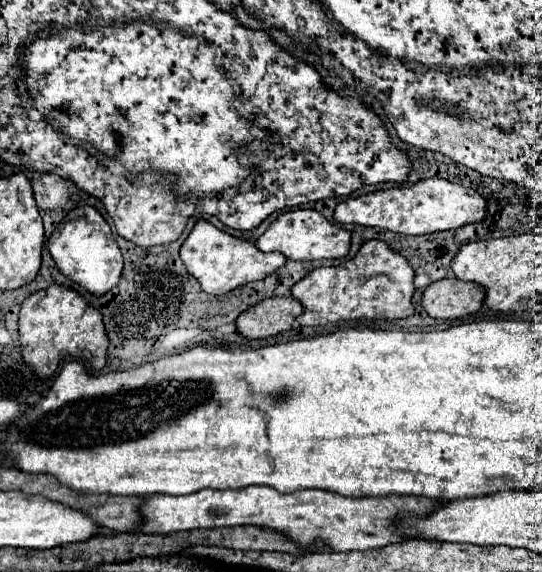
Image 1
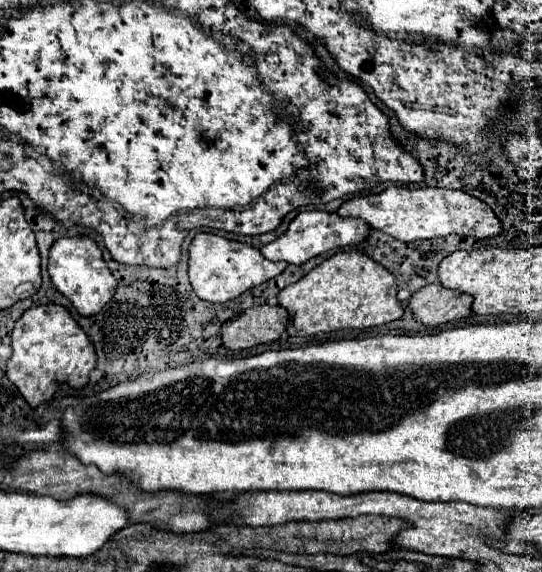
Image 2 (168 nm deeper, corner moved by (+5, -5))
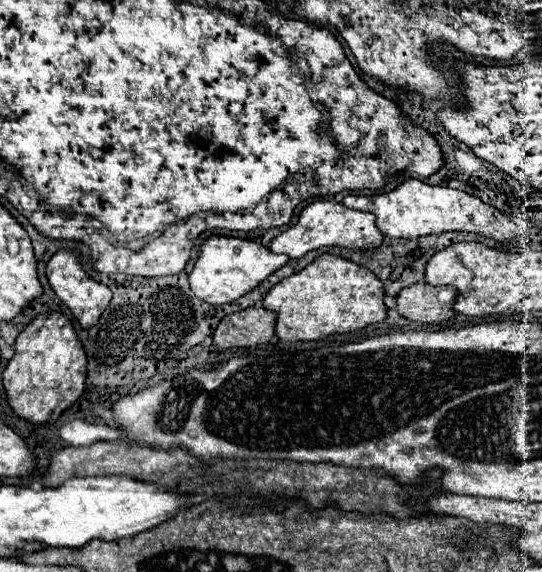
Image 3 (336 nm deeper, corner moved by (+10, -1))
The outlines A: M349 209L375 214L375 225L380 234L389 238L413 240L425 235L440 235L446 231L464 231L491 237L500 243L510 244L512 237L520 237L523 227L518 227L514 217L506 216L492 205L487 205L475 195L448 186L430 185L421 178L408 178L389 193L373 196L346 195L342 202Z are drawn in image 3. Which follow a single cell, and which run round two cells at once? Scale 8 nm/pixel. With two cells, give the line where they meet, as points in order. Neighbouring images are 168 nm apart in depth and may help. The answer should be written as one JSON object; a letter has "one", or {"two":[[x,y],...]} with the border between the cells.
{"A":"one"}

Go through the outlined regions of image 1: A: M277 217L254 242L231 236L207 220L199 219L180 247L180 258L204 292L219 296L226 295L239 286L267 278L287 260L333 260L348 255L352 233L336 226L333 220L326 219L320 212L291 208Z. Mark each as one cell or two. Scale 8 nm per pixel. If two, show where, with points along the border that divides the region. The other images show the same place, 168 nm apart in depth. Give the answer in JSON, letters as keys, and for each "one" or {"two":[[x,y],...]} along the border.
{"A":{"two":[[254,242],[259,249],[280,252],[287,259]]}}

